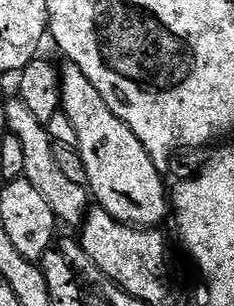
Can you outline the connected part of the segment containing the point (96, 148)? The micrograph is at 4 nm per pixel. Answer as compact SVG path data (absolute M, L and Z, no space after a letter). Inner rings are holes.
M65 62L60 65L59 71L61 74L61 111L63 111L67 114L67 118L71 118L71 123L73 125L73 128L75 129L75 134L79 138L79 142L77 143L76 149L78 152L81 153L81 157L83 158L83 166L87 166L87 187L91 193L92 199L94 201L96 201L96 203L99 205L100 208L102 208L103 210L107 210L108 212L112 212L114 214L125 214L125 213L121 213L121 212L165 212L165 213L168 213L171 208L171 200L170 200L170 197L167 195L167 188L166 188L166 192L165 192L164 182L161 181L161 172L159 169L157 169L157 168L160 168L158 161L153 160L151 158L151 154L143 146L143 142L139 142L139 138L135 138L135 134L131 134L131 130L129 129L129 127L125 123L123 123L123 121L120 120L119 118L115 118L115 114L111 114L111 106L107 106L107 102L103 102L102 96L99 95L99 90L95 90L95 86L91 86L91 81L89 81L89 79L87 79L87 77L84 76L83 70L79 70L79 66L75 66L74 64Z

